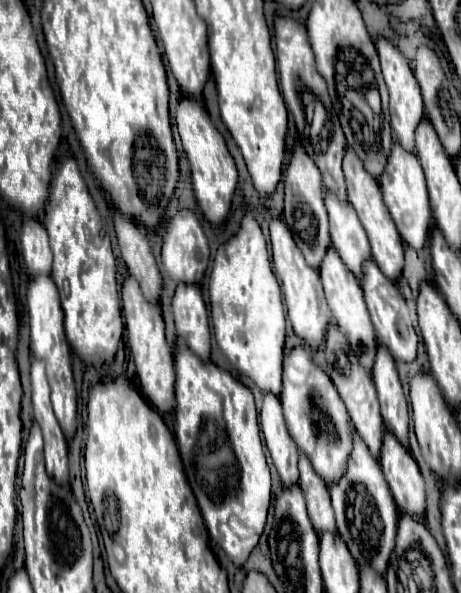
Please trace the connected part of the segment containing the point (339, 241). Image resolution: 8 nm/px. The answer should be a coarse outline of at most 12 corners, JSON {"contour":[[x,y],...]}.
{"contour":[[324,201],[332,245],[360,279],[370,243],[352,205]]}

